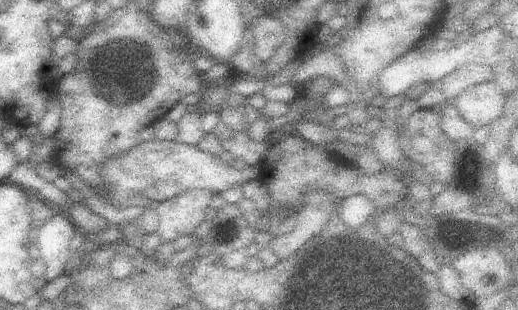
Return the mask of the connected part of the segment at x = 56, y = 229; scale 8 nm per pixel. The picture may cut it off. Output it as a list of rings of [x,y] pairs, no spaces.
[[[56,213],[40,230],[38,248],[46,262],[46,280],[54,280],[64,272],[64,266],[70,260],[70,243],[76,234],[76,228],[65,213]]]

